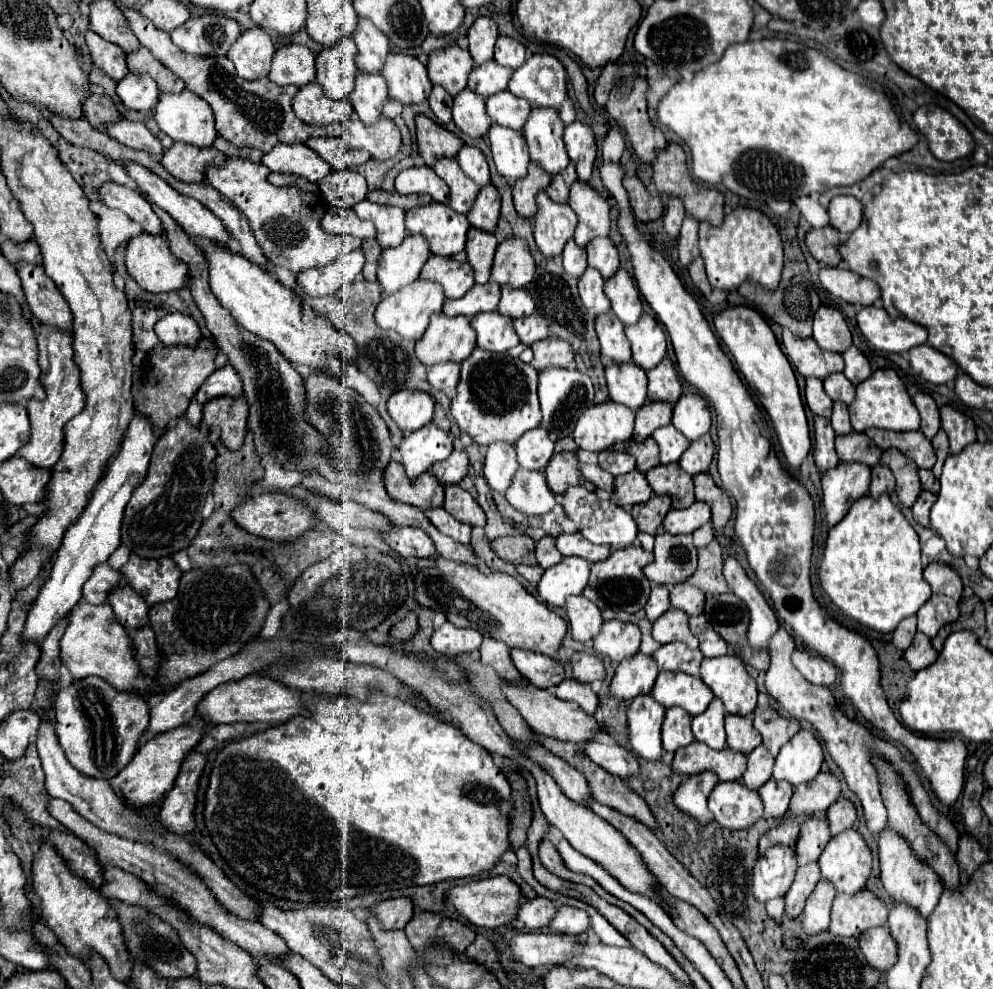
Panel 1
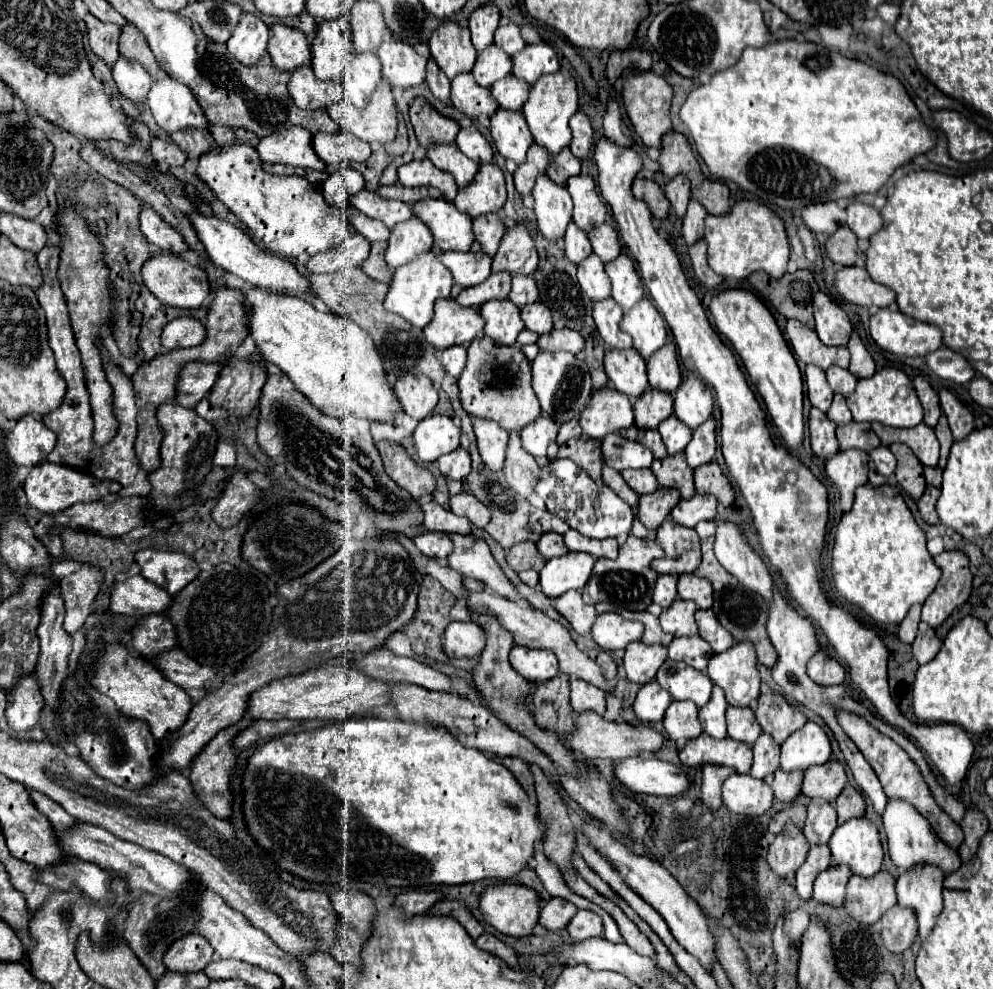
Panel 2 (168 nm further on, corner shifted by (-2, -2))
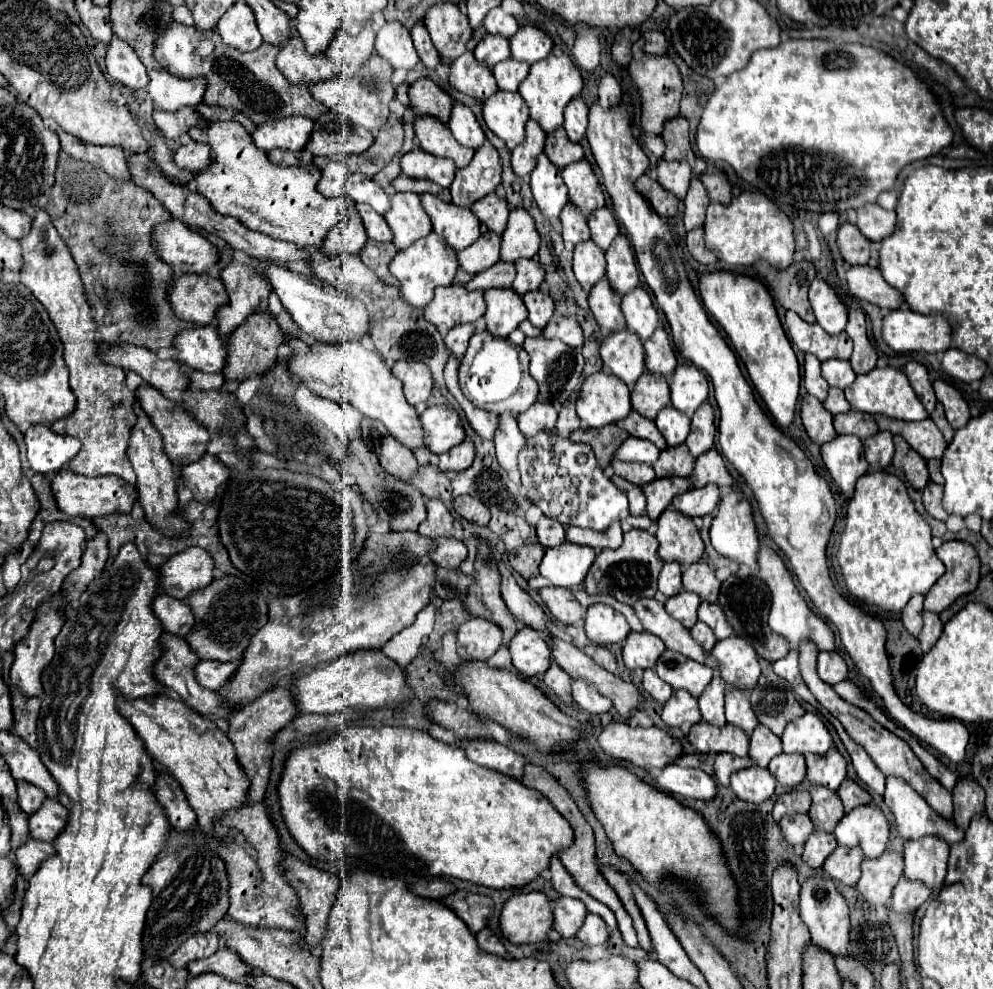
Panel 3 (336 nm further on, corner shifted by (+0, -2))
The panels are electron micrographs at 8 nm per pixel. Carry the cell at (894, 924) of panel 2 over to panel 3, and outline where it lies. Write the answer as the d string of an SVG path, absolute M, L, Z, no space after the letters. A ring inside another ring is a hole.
M901 876L893 890L891 908L897 912L915 912L929 896L931 892L925 884L917 884L915 880L905 880L905 876Z

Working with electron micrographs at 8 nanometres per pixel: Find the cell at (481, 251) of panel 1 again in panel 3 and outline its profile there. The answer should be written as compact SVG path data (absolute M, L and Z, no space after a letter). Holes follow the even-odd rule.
M491 192L489 196L483 196L481 200L477 200L477 204L473 204L471 210L489 230L503 234L507 216L509 216L509 206L507 206L507 200L497 196L497 192Z

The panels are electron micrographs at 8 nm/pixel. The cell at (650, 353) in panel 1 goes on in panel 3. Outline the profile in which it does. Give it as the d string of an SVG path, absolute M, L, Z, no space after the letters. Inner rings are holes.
M637 286L637 290L623 296L621 310L627 320L627 330L637 334L641 340L647 340L659 326L659 314L643 286Z

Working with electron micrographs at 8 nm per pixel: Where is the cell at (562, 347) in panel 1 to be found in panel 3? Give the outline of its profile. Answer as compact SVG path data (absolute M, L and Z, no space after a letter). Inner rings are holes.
M553 316L549 320L549 324L543 328L543 336L545 338L559 338L565 344L573 346L573 348L581 348L583 346L583 332L581 326L577 324L577 320L569 318L569 316Z

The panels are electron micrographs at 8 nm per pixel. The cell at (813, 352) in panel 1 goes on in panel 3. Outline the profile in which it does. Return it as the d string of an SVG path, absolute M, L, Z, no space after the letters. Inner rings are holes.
M793 310L787 312L785 324L787 324L787 334L789 334L791 342L801 352L815 354L821 362L825 362L829 358L849 360L849 356L853 352L853 342L849 340L849 336L845 332L841 332L837 336L829 336L819 324L807 324Z

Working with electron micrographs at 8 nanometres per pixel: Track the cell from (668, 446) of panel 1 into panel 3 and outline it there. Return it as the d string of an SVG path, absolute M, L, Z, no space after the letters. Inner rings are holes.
M665 406L657 418L655 424L659 428L659 432L665 436L669 446L679 446L685 442L687 434L689 434L689 424L691 418L685 416L683 412L677 412L673 406Z

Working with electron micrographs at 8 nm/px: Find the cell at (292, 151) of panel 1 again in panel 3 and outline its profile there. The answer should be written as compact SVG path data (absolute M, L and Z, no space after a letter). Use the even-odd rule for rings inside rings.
M287 116L285 120L275 120L273 124L261 124L251 134L257 148L269 152L273 148L303 150L309 142L313 130L313 120L305 116Z

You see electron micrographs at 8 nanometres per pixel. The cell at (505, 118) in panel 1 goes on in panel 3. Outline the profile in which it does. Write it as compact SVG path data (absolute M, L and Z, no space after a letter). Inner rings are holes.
M503 60L501 64L495 64L493 68L493 76L497 80L499 90L507 90L507 92L515 92L519 88L519 84L525 80L529 72L529 64L525 64L523 60Z

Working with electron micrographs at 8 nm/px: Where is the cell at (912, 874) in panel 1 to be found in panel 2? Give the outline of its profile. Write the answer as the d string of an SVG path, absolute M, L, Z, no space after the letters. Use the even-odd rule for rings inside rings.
M903 800L887 802L887 808L883 812L883 828L887 834L891 862L897 866L899 872L909 872L911 868L915 868L919 864L933 864L943 872L943 876L947 876L961 866L959 854L955 854L947 844L943 844L939 840L939 836L935 836L931 824L923 816L919 816L919 812L915 812L915 808L911 804L907 804Z

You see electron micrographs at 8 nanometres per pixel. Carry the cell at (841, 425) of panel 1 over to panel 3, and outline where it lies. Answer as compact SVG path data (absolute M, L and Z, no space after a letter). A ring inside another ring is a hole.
M829 388L829 394L827 394L827 400L823 402L823 406L835 416L835 414L843 414L843 412L849 412L851 406L843 394L841 388Z

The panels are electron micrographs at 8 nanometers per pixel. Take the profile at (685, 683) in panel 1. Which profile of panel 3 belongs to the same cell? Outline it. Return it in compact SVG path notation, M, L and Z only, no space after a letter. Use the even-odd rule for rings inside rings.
M665 650L659 656L659 660L655 664L655 672L659 674L661 680L669 682L673 686L673 690L687 690L695 698L701 696L701 692L713 678L711 668L697 664L673 650Z

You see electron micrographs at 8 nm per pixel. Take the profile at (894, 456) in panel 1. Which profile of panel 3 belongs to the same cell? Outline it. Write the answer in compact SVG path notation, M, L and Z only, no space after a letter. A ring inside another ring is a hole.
M895 436L895 456L893 456L893 466L897 470L903 470L907 480L911 482L913 488L923 490L925 484L929 482L929 470L927 470L927 460L919 456L901 436Z

